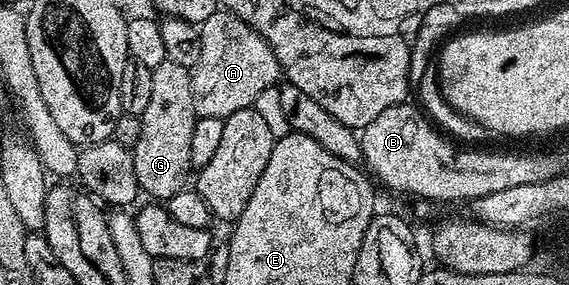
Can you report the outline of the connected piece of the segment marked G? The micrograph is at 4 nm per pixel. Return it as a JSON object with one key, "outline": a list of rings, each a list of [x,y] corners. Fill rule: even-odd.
{"outline":[[[171,60],[158,64],[158,68],[152,70],[151,88],[146,112],[138,115],[142,133],[138,135],[138,144],[131,150],[134,176],[138,176],[141,191],[152,197],[149,199],[166,200],[186,189],[194,170],[190,160],[190,135],[194,132],[197,116],[191,69]]]}

